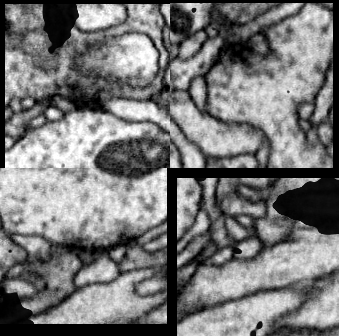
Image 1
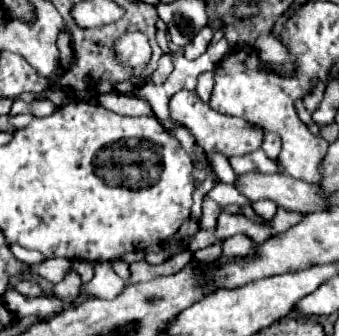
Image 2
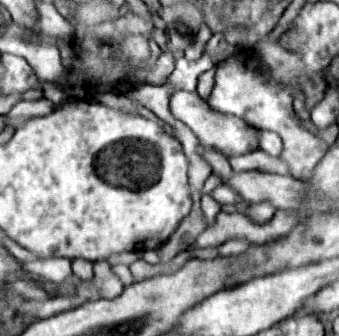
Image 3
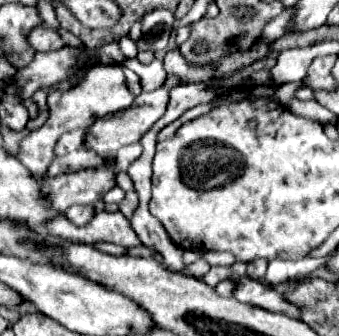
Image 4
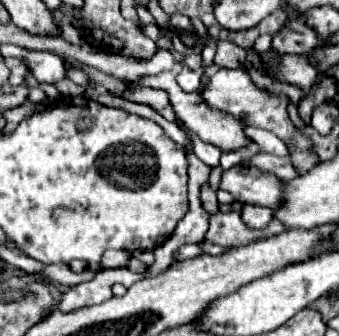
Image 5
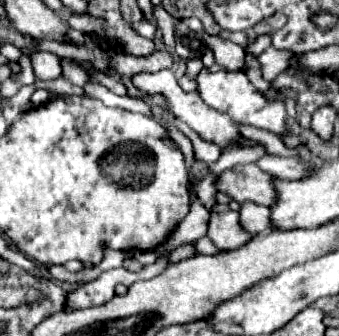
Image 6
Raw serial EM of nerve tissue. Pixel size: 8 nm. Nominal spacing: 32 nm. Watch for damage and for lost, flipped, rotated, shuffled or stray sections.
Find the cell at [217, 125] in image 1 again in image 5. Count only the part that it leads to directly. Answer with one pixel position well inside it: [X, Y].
[216, 129]

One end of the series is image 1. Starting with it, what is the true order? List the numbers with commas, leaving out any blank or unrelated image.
1, 2, 3, 4, 5, 6

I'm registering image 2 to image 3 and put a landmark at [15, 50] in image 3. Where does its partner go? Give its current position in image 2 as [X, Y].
[15, 50]

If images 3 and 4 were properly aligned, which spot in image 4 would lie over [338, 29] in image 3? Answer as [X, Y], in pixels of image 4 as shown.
[0, 29]

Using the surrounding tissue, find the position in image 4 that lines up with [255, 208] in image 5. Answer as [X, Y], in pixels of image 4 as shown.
[83, 208]

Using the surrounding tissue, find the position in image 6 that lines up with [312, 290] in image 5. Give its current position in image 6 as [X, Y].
[312, 290]

